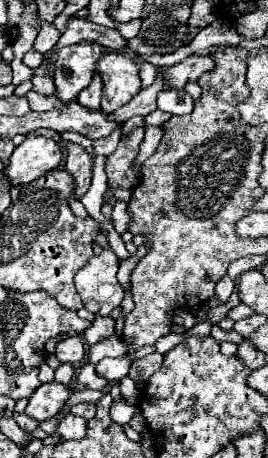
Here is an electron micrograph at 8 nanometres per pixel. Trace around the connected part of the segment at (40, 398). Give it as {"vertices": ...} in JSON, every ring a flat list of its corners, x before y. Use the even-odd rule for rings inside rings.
{"vertices":[[58,382,52,384,42,384,30,398,28,406,26,406,26,414,30,418,34,418,36,422,44,422,52,416,56,416,62,406,66,404,66,400,70,398,70,388]]}

